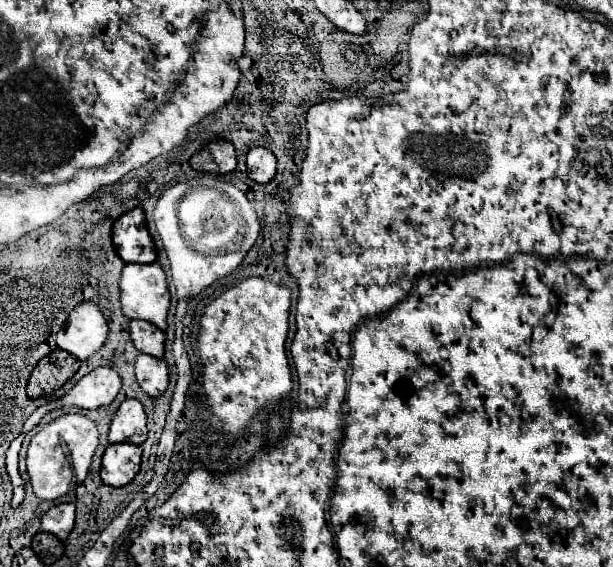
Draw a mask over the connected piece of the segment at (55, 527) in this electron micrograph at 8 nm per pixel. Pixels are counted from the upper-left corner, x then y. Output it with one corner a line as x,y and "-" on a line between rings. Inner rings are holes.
75,504
53,506
41,518
43,530
55,534
59,540
65,540
69,536
69,532
73,530
73,522
75,522

